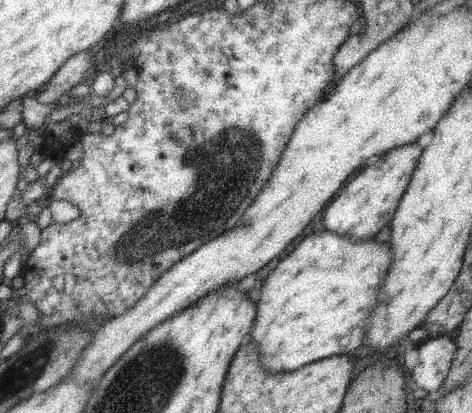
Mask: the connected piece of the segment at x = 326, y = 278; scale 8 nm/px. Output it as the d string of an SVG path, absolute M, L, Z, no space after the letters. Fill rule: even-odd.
M327 230L303 238L295 250L291 250L265 278L259 300L255 302L257 316L255 328L251 326L251 342L255 340L259 360L267 372L289 372L327 356L355 353L355 348L363 344L363 331L371 309L377 305L377 294L381 290L381 280L390 262L389 242L376 242L375 236L363 242L351 240L339 234L329 234Z

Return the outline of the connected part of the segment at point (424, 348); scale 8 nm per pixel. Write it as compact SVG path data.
M443 334L429 337L415 348L418 351L417 360L410 376L414 379L416 387L434 396L447 377L456 342Z

